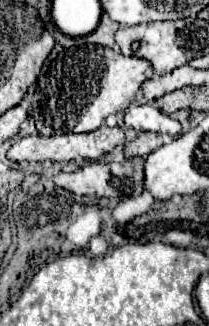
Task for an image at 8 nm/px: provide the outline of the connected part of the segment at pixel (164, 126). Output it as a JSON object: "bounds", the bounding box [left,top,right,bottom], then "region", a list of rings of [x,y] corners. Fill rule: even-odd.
{"bounds":[124,106,182,136],"region":[[[130,106],[124,112],[124,122],[126,126],[134,128],[134,130],[144,130],[144,132],[160,132],[160,134],[170,134],[170,136],[178,136],[182,132],[182,126],[178,120],[170,118],[168,114],[160,112],[154,106]]]}

